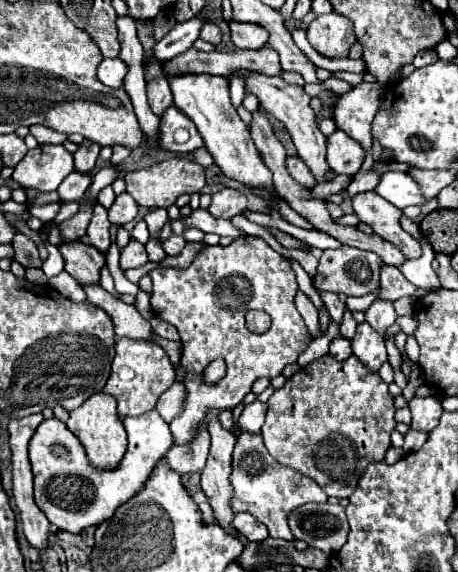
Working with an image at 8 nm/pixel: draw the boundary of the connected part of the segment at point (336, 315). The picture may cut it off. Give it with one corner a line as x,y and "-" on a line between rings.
322,293
322,299
324,299
326,309
328,309
328,313
332,315
332,319
340,325
340,323
342,323
342,315
344,315
344,311
346,311
346,303
342,303
336,293

